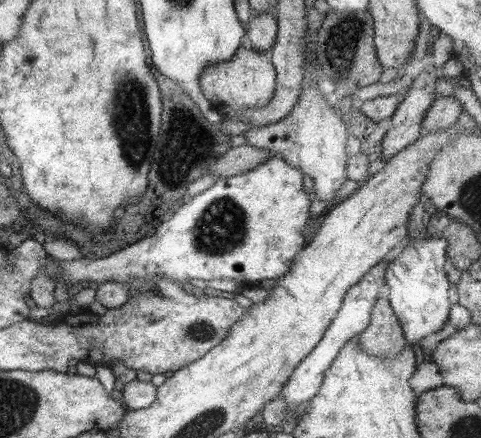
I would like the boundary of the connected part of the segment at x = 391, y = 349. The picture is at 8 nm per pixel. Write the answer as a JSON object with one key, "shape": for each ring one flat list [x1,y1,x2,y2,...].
{"shape":[[378,298,371,314,370,325,357,336,358,345,374,357,394,359,407,342,389,299]]}

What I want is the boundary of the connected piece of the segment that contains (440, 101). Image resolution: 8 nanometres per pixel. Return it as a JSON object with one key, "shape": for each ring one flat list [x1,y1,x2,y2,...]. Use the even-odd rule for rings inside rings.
{"shape":[[455,96,436,97,427,109,422,122,424,134,436,133,456,126,462,110,462,104]]}

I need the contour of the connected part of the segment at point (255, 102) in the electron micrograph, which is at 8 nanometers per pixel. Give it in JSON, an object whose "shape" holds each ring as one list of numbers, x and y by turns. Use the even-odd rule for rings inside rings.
{"shape":[[241,46,232,59,206,67,200,75,202,94,223,118,236,119,241,110,263,108,275,93,277,72,270,58,251,47]]}

